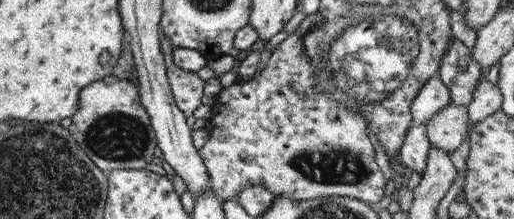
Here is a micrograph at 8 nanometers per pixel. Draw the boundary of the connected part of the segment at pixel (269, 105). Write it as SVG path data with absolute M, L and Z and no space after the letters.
M294 31L281 43L278 43L276 48L269 53L268 61L266 61L264 69L262 69L256 77L250 79L248 82L242 82L241 84L233 83L228 88L224 87L214 96L214 101L212 105L210 105L212 114L206 124L208 137L204 145L198 150L198 153L200 154L202 165L206 167L206 173L210 176L209 186L211 187L211 192L220 201L235 200L236 194L243 187L249 186L250 184L263 185L270 193L273 193L274 196L282 194L294 201L323 199L330 195L354 197L354 199L367 203L378 203L378 201L382 199L387 181L384 179L384 175L380 173L380 169L374 160L374 149L372 148L373 140L370 136L367 121L361 115L352 113L350 107L346 107L346 105L342 105L342 103L336 103L336 101L330 99L328 95L322 95L320 89L318 89L318 85L316 85L317 81L315 79L314 67L308 65L308 61L306 61L306 55L304 55L304 49L302 49L301 37Z

